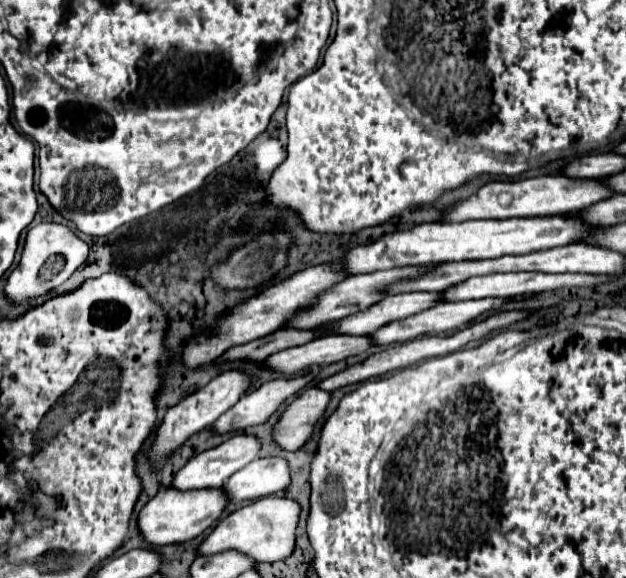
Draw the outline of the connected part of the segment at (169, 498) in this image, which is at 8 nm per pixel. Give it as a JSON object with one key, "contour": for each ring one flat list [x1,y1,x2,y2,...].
{"contour":[[163,488,137,514,139,532,143,534,145,542,155,544,155,546,193,540,193,538,201,536,219,518,219,514,223,512,223,508,227,504,225,498,227,496,223,490,189,490,189,492,175,490,173,492,171,488]]}

